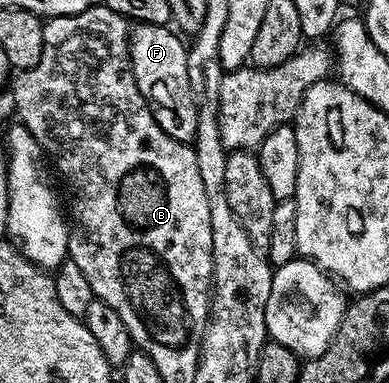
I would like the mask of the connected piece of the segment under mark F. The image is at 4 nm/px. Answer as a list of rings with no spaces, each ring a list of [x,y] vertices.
[[[138,23],[129,34],[131,71],[141,96],[150,104],[157,124],[161,124],[163,131],[173,136],[173,140],[191,144],[197,132],[197,108],[189,84],[187,46],[182,40],[171,26]]]

